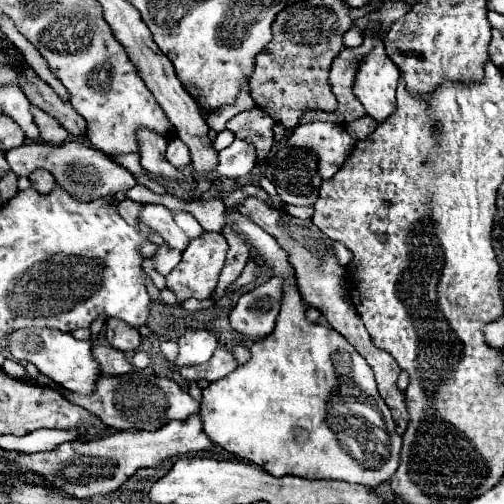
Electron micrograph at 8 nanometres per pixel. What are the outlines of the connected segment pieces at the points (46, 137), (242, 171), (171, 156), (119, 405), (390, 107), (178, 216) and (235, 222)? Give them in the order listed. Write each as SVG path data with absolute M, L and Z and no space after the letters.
M32 107L32 111L34 111L34 119L40 127L40 139L42 141L51 145L62 145L68 139L68 131L58 121L54 121L52 115L46 115L38 107Z
M236 139L230 147L218 153L218 175L246 177L256 165L256 147L246 139Z
M174 137L172 141L168 141L168 149L166 149L166 159L176 165L178 169L184 169L190 165L190 151L186 147L186 143L182 143L178 137Z
M138 369L120 375L120 377L98 377L94 391L90 395L82 393L70 393L64 387L58 389L66 399L72 403L86 407L88 411L94 411L100 415L102 423L108 427L116 427L122 431L156 431L164 427L168 421L184 421L190 415L196 415L200 411L200 401L196 401L192 395L180 389L178 383L170 379L160 379L154 373L142 373Z
M378 41L366 61L360 63L354 83L354 95L378 123L386 121L396 109L398 77L398 67L386 55L382 41Z
M176 211L172 217L174 217L176 225L178 225L186 235L188 235L188 239L196 239L198 235L204 233L202 225L194 219L192 213L188 213L188 211Z
M236 205L228 209L228 223L258 253L272 275L284 281L282 309L276 317L274 331L250 347L250 359L244 365L238 365L224 379L212 381L202 389L200 419L204 423L206 435L222 449L260 465L274 477L294 475L304 479L328 479L378 487L380 483L388 481L398 467L402 437L396 435L396 425L392 421L390 409L376 389L370 365L332 327L310 323L306 319L306 307L294 285L294 267L290 267L288 253L276 243L276 239L250 217L240 213Z

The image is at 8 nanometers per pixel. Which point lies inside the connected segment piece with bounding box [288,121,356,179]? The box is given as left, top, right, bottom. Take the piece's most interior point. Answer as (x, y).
(332, 144)

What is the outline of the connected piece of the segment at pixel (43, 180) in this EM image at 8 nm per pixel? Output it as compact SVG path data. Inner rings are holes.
M36 169L36 171L32 171L28 179L30 179L32 187L34 187L34 189L38 189L38 191L42 191L42 193L52 191L52 187L56 185L54 175L52 175L50 171L46 171L46 169Z

